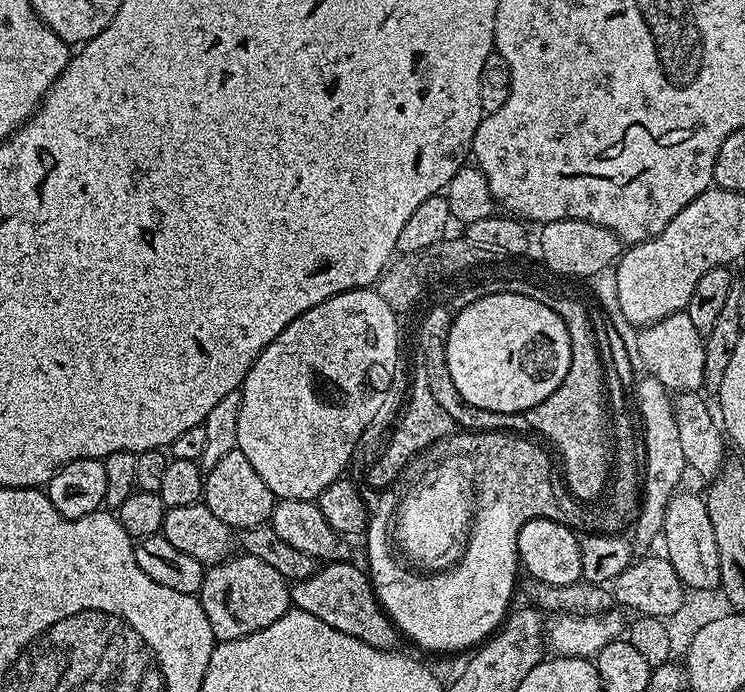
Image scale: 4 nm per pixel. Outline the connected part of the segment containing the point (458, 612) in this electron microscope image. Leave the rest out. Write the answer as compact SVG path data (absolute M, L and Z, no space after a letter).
M496 434L491 437L492 453L488 456L489 477L495 478L500 484L496 488L496 496L481 503L474 512L474 523L468 537L468 549L464 557L445 571L435 574L421 574L419 571L407 572L396 561L390 543L390 521L394 515L394 504L387 495L383 495L376 504L368 507L368 564L366 571L372 581L378 602L384 607L384 613L392 619L393 624L401 633L404 632L420 648L428 652L464 652L475 649L484 643L509 615L512 604L512 591L516 588L516 568L518 570L518 534L522 526L531 520L542 520L540 512L548 512L548 502L524 502L524 438Z

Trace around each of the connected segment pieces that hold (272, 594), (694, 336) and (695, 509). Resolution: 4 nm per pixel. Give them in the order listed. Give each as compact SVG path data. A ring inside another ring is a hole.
M243 554L229 555L220 564L213 564L205 571L204 581L198 593L202 610L206 610L206 618L210 618L210 630L214 630L217 641L237 640L246 638L246 634L258 634L258 630L266 630L273 622L278 622L282 614L286 614L290 607L289 581L278 574L278 570L266 566L259 558Z
M687 311L675 312L665 320L657 320L639 329L640 337L634 340L634 352L645 364L647 375L658 378L669 393L700 392L703 389L703 354L705 337L694 330Z
M677 491L670 498L670 506L666 506L666 522L662 533L663 555L667 556L670 566L674 566L674 574L678 574L685 589L697 588L700 592L719 589L720 555L718 542L714 542L714 526L710 526L705 497L684 491Z

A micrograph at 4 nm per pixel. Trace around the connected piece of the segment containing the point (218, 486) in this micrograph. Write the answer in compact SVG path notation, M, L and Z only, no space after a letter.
M239 448L230 450L212 468L207 469L204 477L204 494L202 502L214 514L214 518L222 518L226 527L239 530L269 523L276 505L277 496L262 482L262 477L254 466L250 466L250 458L242 454Z

